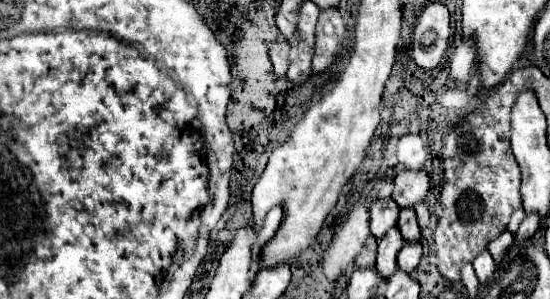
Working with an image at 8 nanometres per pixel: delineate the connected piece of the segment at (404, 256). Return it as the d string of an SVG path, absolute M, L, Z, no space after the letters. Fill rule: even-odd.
M405 241L405 245L401 247L401 251L397 255L397 265L403 271L413 273L417 269L419 261L421 261L421 255L423 255L423 251L421 251L421 243L419 241L413 241L413 243Z

